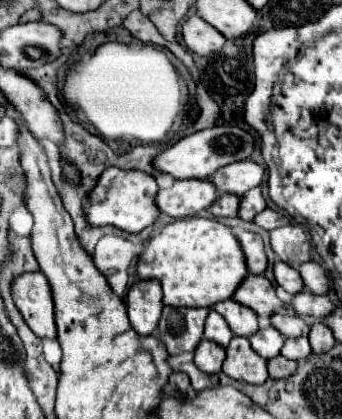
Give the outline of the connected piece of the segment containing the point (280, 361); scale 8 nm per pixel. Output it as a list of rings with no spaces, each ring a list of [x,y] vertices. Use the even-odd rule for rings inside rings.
[[[273,357],[267,361],[269,367],[269,377],[273,379],[287,379],[297,371],[297,361],[289,361],[285,357]]]

